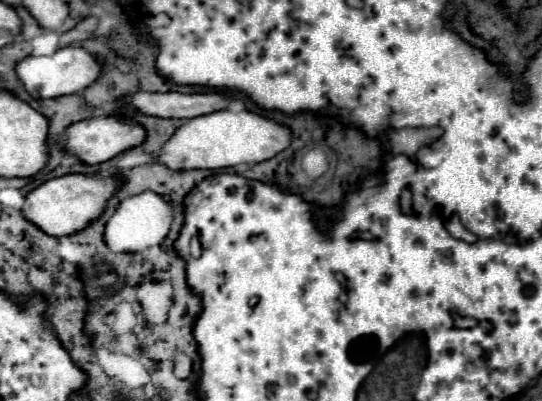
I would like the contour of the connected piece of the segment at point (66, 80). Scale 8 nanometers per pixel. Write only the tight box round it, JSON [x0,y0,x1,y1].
[16,45,102,99]

